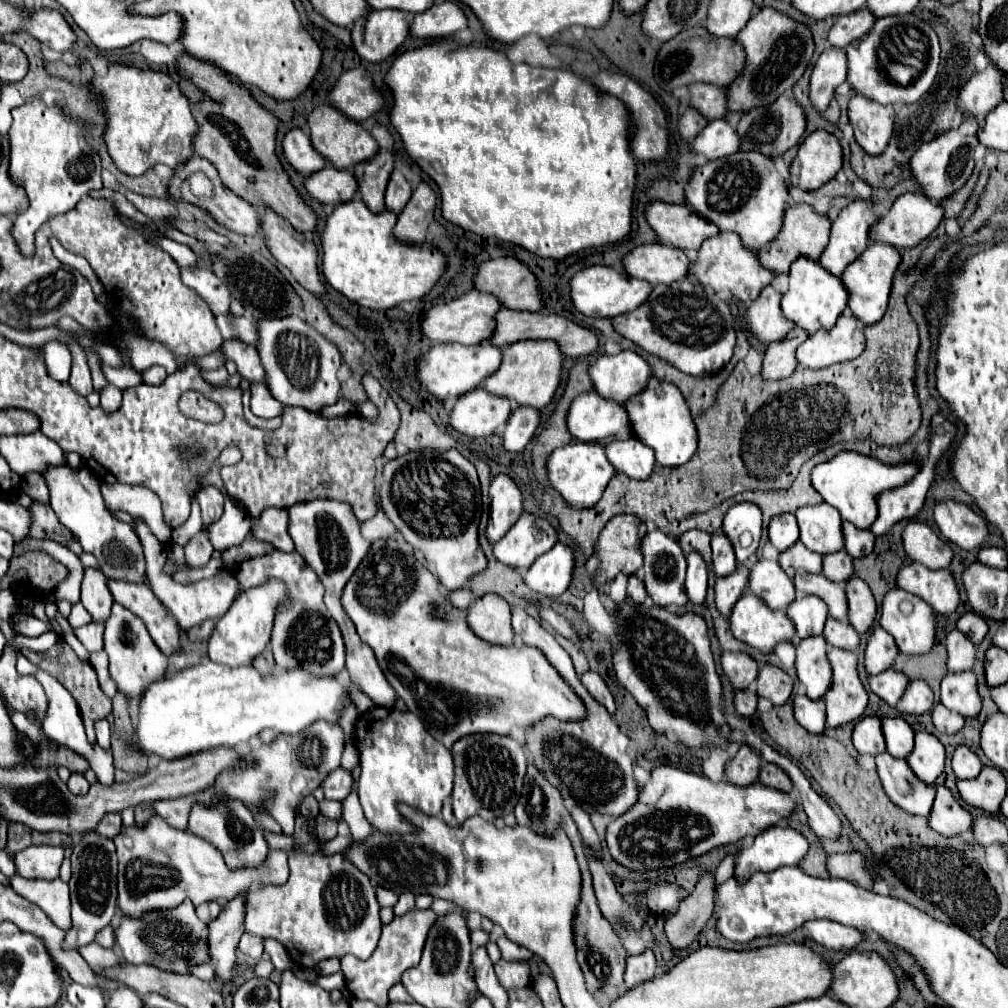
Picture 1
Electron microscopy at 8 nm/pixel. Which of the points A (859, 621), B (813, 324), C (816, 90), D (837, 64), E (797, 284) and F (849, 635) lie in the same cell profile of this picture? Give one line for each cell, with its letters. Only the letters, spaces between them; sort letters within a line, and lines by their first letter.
A
B E
C D
F

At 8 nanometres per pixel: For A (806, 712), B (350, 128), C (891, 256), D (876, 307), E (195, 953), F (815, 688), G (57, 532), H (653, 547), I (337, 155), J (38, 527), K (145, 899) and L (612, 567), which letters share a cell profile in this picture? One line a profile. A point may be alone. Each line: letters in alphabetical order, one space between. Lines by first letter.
A
B I
C D
E
F
G J
H
K
L

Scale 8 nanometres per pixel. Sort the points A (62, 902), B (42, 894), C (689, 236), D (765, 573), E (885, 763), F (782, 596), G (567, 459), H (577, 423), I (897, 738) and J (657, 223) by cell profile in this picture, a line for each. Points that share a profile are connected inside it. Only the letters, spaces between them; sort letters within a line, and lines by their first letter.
A B
C J
D F
E
G
H
I

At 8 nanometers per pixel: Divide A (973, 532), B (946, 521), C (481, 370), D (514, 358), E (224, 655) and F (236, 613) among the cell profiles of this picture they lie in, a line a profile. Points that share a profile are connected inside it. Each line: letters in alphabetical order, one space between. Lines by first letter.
A B
C
D
E F

